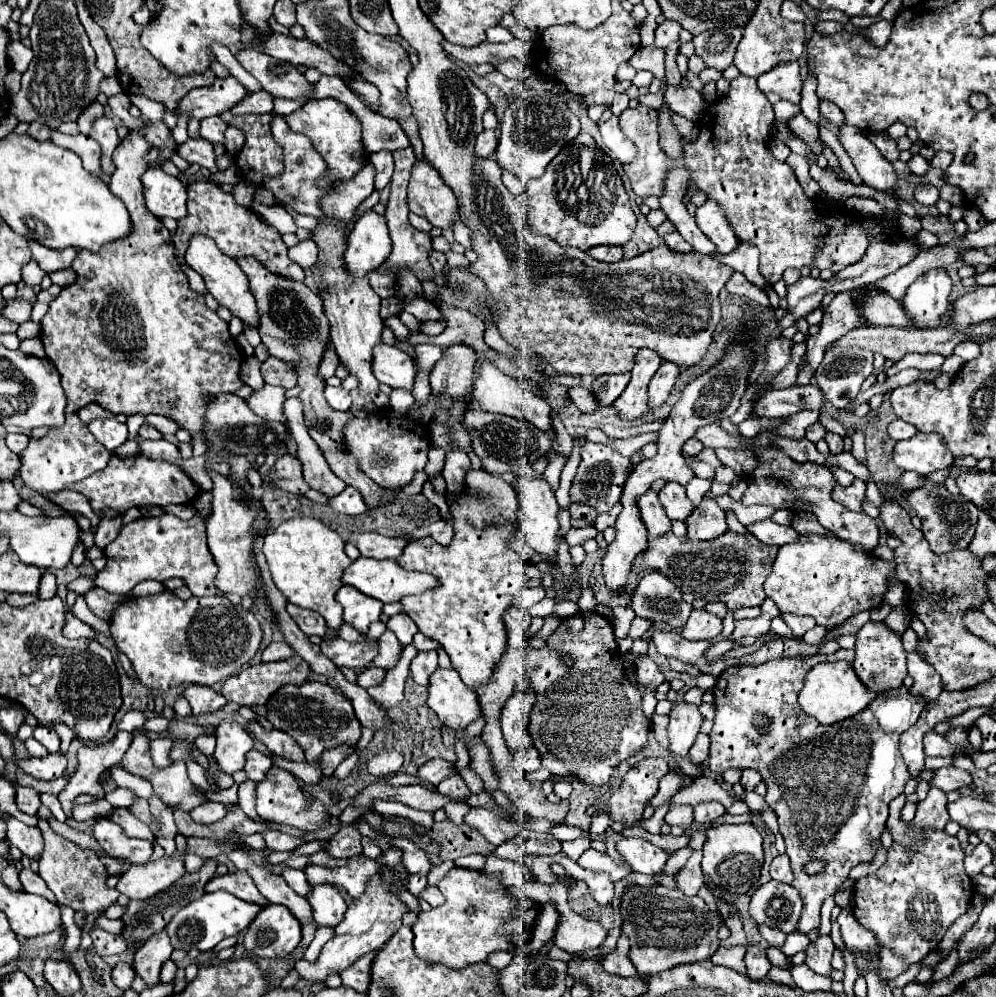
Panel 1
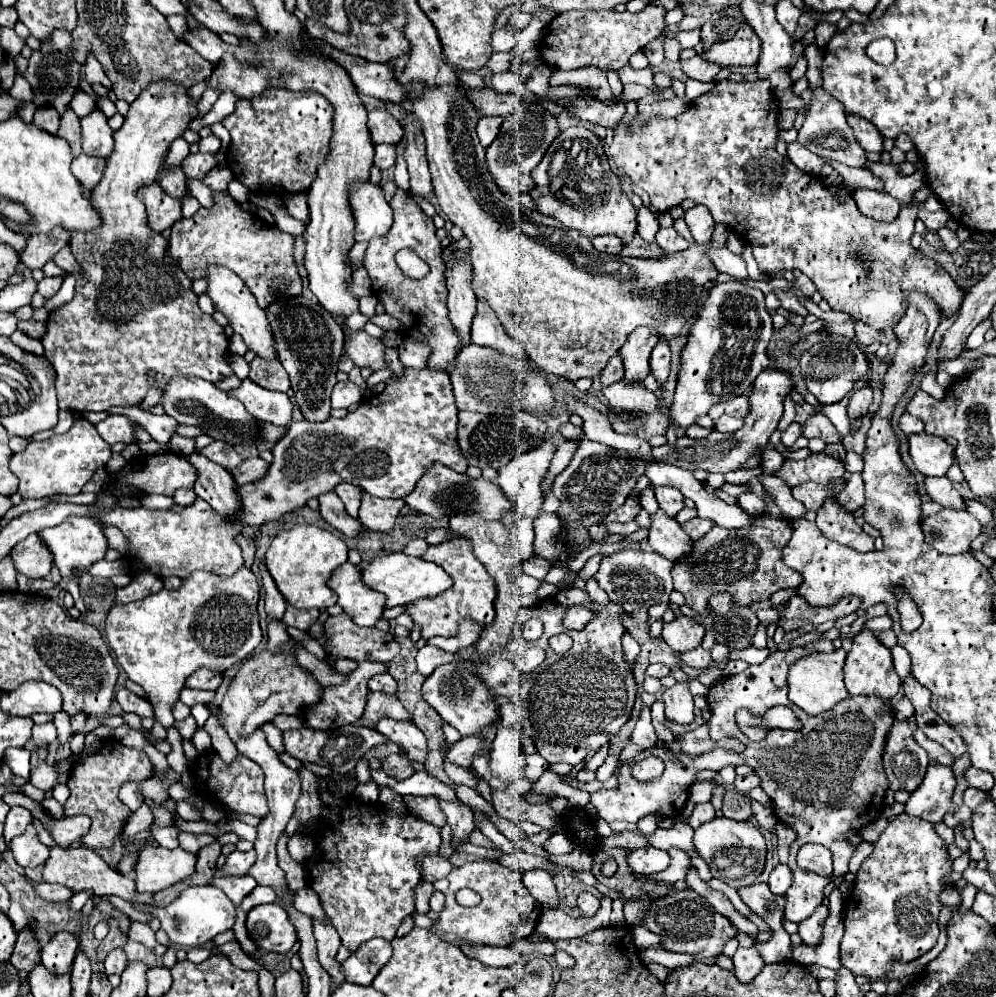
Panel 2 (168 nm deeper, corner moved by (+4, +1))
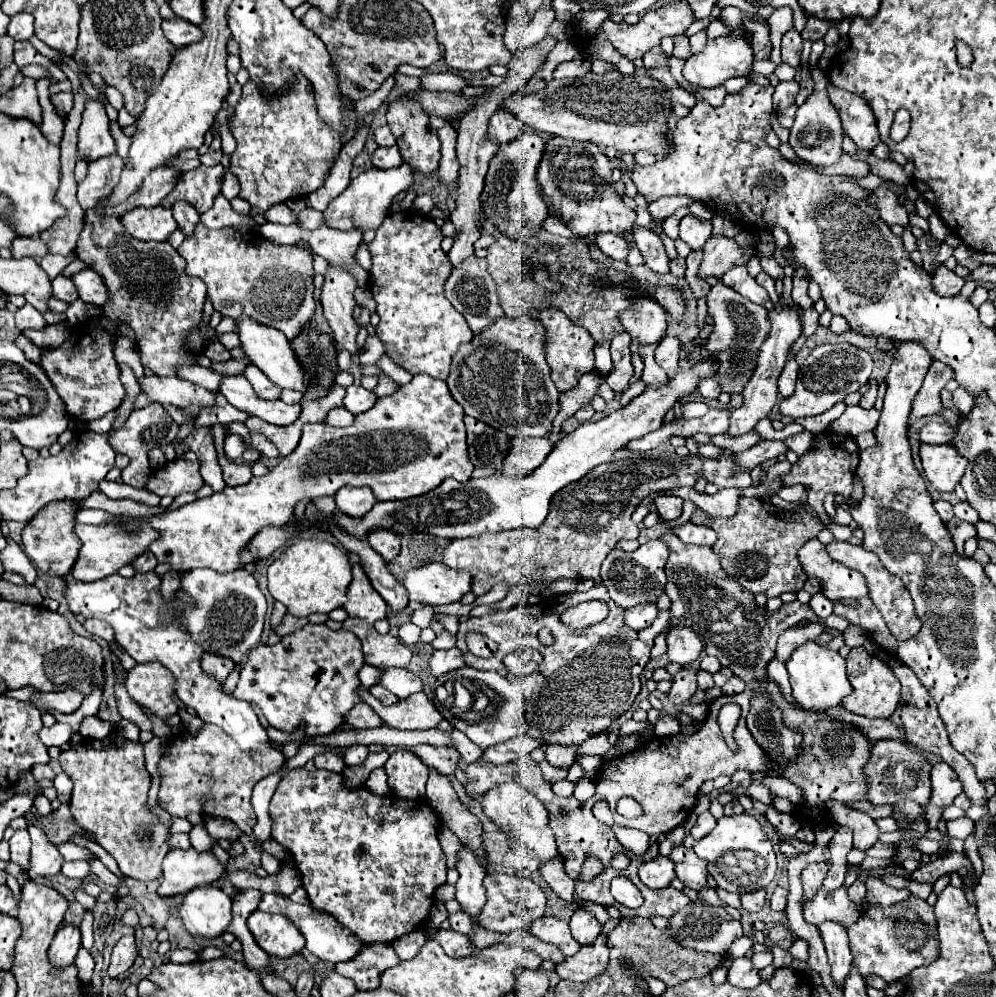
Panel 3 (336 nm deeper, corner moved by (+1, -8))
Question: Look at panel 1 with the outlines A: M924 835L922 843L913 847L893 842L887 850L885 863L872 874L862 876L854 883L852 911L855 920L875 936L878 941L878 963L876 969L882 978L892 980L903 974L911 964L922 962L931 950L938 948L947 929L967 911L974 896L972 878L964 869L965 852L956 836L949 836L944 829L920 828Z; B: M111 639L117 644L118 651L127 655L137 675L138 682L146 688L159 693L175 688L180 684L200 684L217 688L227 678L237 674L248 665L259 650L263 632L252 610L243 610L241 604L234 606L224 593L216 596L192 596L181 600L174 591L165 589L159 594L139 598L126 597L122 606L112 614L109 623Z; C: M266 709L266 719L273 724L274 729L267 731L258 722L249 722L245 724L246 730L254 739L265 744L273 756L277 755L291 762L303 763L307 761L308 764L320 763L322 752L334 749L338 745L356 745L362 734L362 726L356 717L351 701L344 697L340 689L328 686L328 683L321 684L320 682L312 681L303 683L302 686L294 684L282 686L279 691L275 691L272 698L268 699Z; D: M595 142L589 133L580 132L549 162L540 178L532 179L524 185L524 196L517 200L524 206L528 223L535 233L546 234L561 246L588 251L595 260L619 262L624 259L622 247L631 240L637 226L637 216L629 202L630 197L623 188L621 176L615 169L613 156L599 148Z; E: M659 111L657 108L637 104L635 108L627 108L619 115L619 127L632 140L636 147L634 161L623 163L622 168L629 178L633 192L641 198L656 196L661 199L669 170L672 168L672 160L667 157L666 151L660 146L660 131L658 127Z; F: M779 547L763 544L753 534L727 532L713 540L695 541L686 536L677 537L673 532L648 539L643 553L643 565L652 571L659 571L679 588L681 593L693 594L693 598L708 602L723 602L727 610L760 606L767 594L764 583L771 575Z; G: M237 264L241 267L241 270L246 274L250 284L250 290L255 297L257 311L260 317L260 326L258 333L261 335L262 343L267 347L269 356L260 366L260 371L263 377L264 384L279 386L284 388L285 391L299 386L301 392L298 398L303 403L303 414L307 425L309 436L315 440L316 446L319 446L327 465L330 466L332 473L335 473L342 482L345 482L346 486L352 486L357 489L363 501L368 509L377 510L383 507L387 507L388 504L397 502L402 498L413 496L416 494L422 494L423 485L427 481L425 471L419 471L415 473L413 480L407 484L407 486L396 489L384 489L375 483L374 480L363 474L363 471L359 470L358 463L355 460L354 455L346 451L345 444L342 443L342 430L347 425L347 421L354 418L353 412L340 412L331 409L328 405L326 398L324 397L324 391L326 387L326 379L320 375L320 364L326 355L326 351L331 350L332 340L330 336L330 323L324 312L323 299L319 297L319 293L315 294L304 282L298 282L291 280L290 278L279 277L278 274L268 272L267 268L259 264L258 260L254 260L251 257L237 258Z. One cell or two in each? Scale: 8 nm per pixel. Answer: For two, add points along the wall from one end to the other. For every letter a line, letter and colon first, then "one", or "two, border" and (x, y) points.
A: one
B: one
C: two, border (274, 729), (281, 729), (288, 733), (302, 748), (303, 756), (306, 760)
D: two, border (622, 246), (618, 244), (599, 244), (587, 250)
E: one
F: one
G: two, border (269, 355), (279, 357), (290, 365), (296, 376), (297, 385)

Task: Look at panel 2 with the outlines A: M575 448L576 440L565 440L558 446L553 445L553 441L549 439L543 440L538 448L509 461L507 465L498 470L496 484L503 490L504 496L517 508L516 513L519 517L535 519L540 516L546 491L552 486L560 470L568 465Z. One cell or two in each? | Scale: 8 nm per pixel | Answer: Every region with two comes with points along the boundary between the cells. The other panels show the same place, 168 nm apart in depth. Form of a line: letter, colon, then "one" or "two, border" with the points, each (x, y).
A: two, border (556, 446), (548, 471), (541, 483), (543, 496)

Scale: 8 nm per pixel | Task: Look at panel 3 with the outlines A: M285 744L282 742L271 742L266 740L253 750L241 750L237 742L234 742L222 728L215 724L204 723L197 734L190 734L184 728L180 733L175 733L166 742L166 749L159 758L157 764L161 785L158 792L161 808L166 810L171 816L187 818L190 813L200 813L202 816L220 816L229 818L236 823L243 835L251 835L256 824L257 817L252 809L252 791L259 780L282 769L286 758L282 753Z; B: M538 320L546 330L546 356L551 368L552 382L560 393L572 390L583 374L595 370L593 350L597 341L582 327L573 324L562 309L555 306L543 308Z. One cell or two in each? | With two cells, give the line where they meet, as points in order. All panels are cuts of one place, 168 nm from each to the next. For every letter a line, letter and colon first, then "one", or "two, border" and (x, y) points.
A: one
B: one

